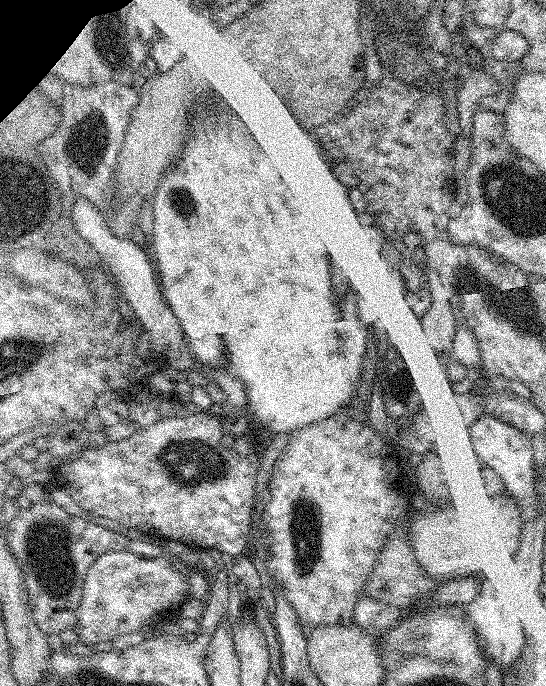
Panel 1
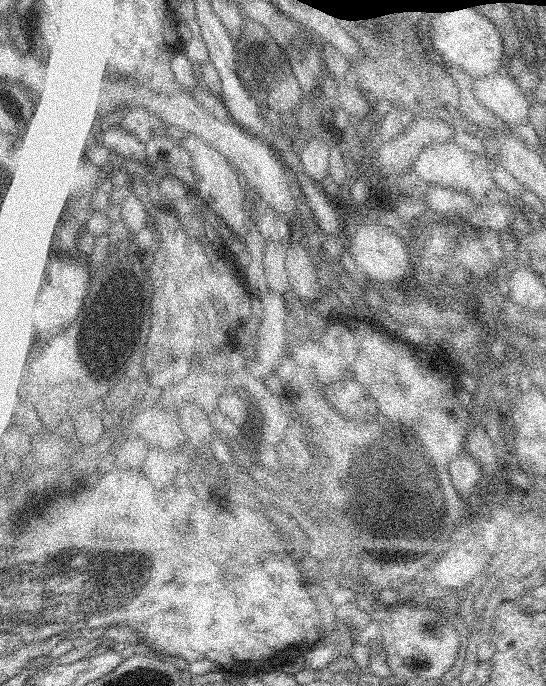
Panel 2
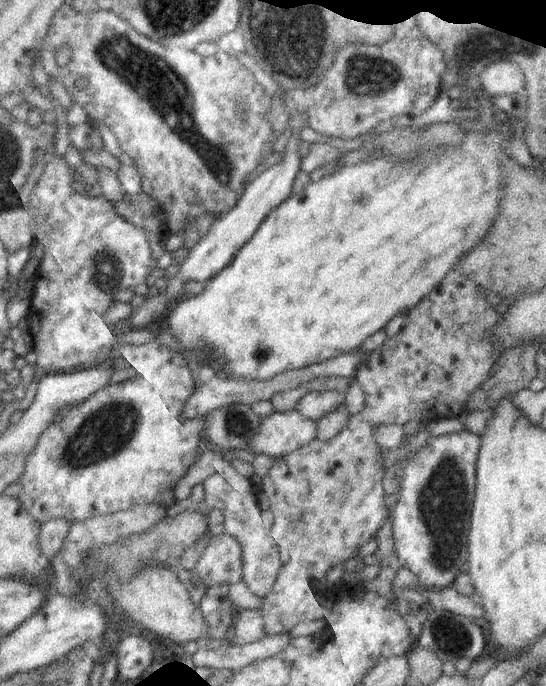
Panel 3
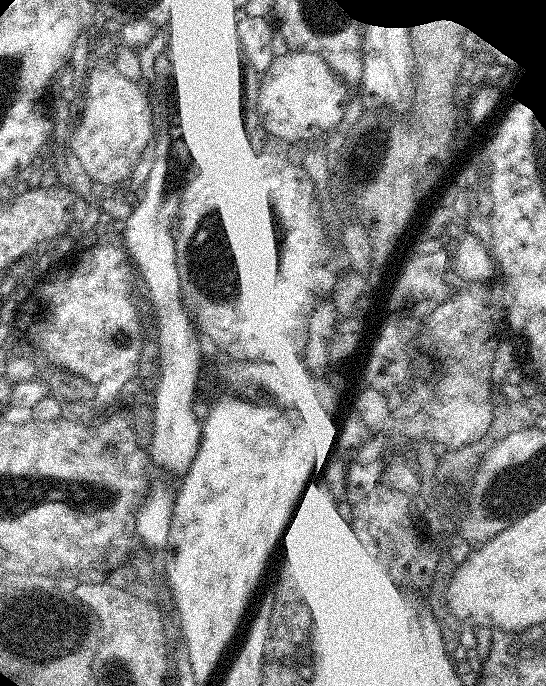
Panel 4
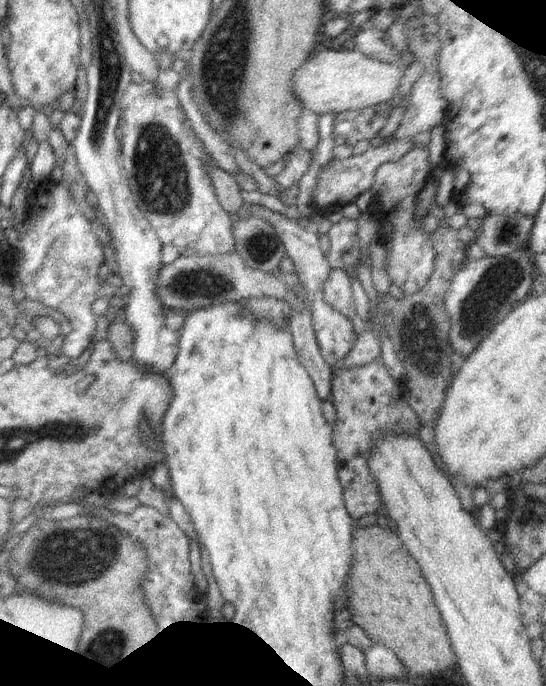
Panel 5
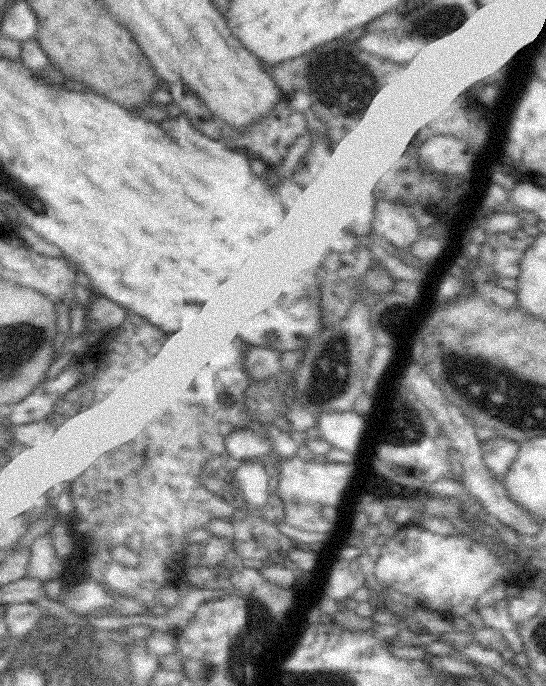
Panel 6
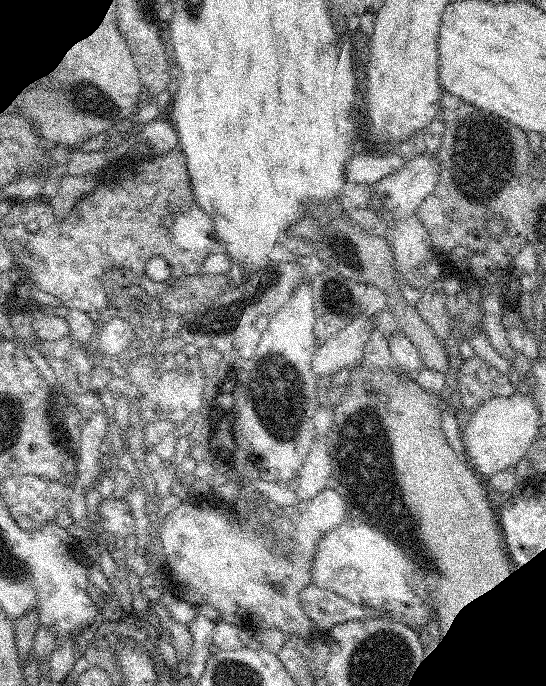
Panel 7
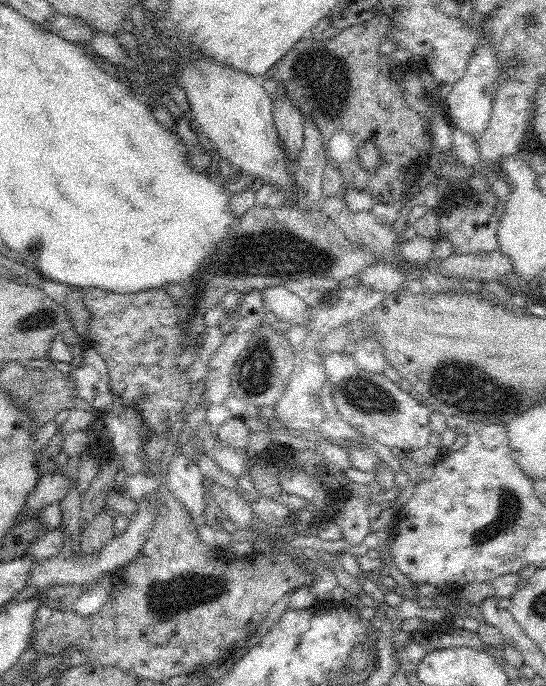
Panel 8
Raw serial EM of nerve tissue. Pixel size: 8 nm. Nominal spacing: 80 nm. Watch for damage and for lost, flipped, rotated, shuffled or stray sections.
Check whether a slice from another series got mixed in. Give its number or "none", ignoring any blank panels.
2

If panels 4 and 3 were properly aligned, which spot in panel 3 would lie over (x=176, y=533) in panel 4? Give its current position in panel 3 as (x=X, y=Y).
(x=288, y=205)

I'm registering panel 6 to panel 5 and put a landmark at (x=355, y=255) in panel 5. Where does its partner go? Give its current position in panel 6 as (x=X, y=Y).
(x=433, y=215)

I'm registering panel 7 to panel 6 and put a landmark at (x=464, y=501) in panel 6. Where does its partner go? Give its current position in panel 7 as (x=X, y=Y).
(x=269, y=523)

